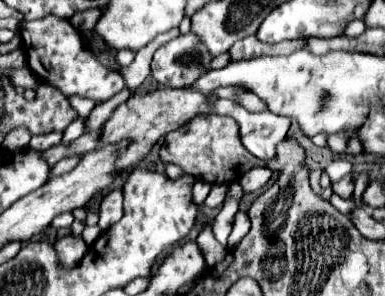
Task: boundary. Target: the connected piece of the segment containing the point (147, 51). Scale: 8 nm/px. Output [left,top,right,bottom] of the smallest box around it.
[121,28,179,90]

